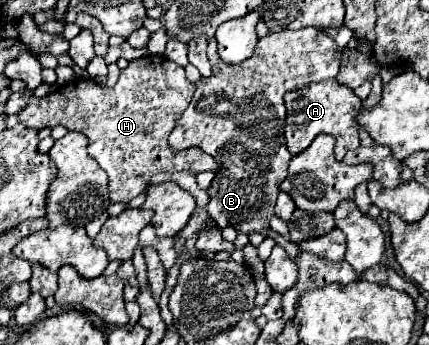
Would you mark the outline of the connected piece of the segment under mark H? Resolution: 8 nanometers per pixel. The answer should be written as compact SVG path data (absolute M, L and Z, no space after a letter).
M147 55L129 61L113 87L99 85L91 79L79 79L55 89L47 97L31 97L27 107L19 113L19 123L31 129L63 125L69 131L85 133L89 139L89 155L109 175L109 199L113 203L129 203L147 187L147 181L161 171L189 171L197 175L217 169L215 159L199 147L173 151L167 143L175 121L179 121L191 103L193 93L195 85L185 79L183 67L167 57Z

